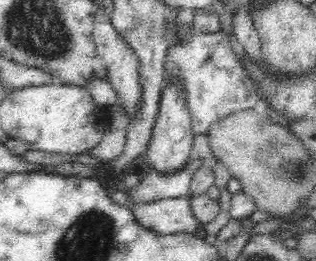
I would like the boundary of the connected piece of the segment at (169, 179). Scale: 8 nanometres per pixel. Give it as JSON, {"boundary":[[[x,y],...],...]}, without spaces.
{"boundary":[[[200,158],[190,159],[182,170],[174,174],[162,174],[151,169],[144,174],[138,184],[129,188],[127,197],[135,204],[148,204],[164,198],[182,198],[189,194],[193,172],[205,162]]]}

